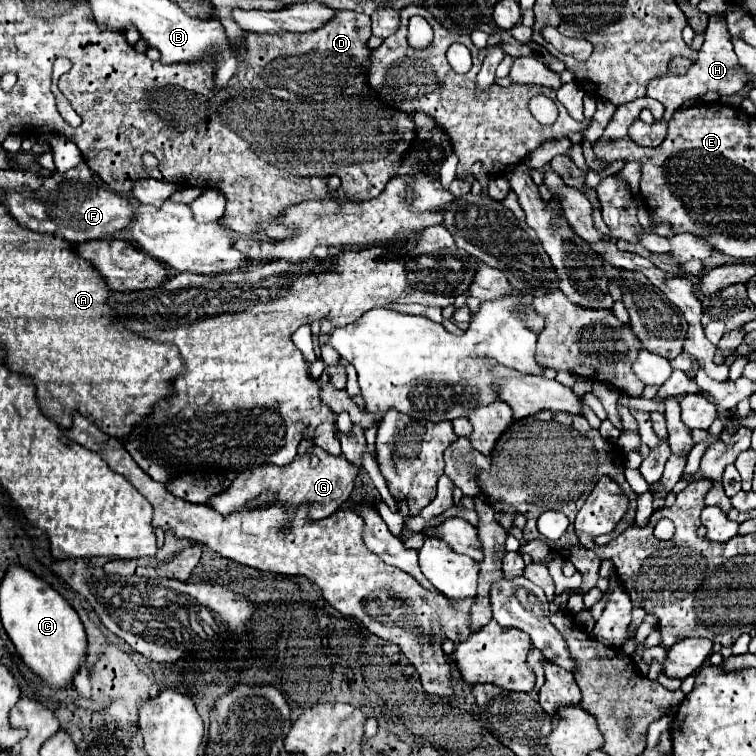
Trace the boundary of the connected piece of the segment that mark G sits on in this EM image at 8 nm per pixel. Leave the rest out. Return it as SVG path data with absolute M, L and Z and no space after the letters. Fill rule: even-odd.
M310 447L304 455L298 455L292 463L288 463L284 467L264 465L264 467L256 467L252 471L240 473L224 495L216 495L216 499L210 503L210 507L218 509L218 513L222 513L222 515L230 515L232 511L244 511L246 503L252 501L254 497L262 495L264 491L276 491L280 499L274 505L298 507L300 503L308 503L310 519L324 519L324 517L332 515L350 497L350 493L354 489L356 475L358 475L358 465L346 461L344 455L334 457L320 447ZM310 455L316 455L320 459L320 463L316 467L310 465Z

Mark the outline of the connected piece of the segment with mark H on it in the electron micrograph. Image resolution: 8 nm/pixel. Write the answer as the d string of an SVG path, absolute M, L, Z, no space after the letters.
M710 13L708 27L704 33L704 45L698 51L698 59L692 63L688 73L684 77L664 75L664 77L652 79L652 83L648 85L648 97L654 97L664 105L665 112L661 121L669 122L672 113L678 107L682 107L688 99L702 97L708 91L718 91L720 95L732 95L732 93L738 93L746 83L748 79L738 71L738 59L726 29L726 13Z

